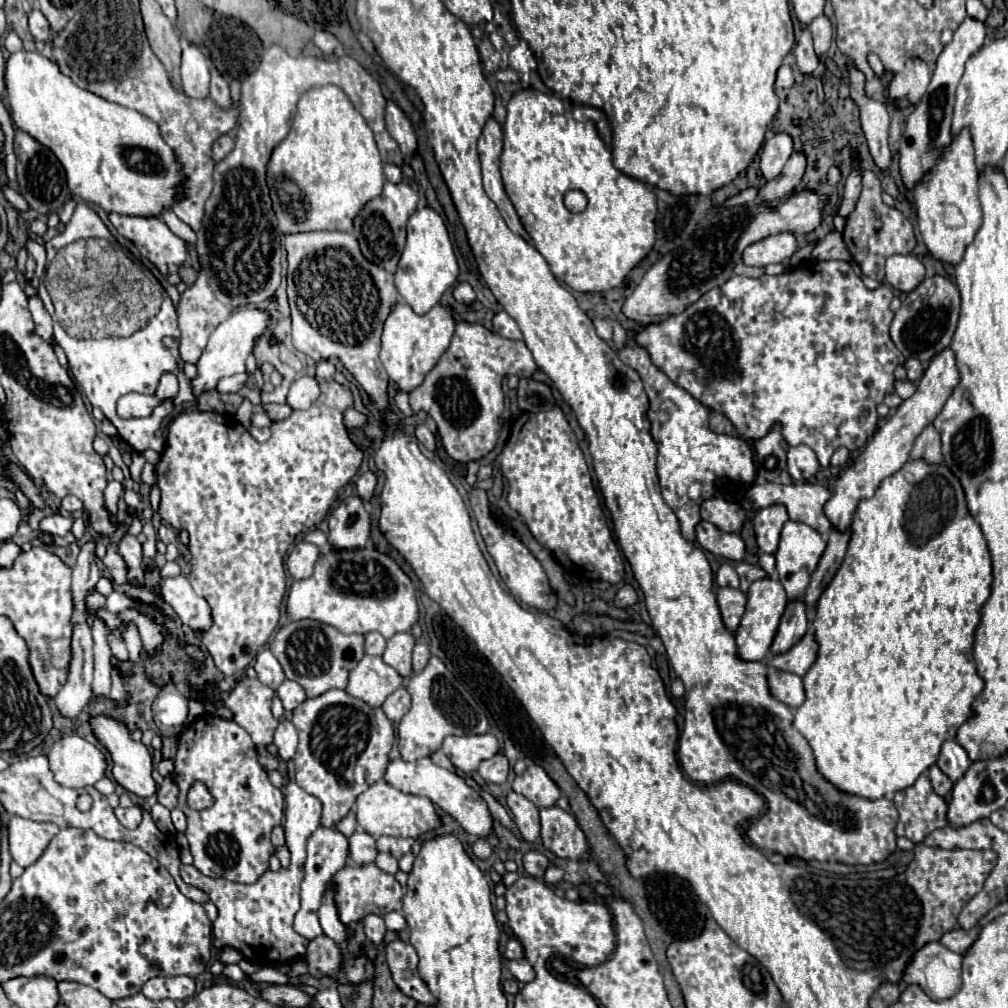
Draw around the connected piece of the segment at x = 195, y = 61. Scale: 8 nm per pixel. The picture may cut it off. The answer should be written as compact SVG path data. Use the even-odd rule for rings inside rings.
M192 44L182 46L182 86L192 98L208 98L210 68L206 56Z

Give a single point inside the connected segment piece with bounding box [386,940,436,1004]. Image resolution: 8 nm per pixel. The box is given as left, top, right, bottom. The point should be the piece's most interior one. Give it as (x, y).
(401, 957)

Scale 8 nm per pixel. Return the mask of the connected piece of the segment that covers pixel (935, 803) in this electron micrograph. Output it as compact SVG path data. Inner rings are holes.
M926 772L914 782L914 786L896 792L892 802L900 814L896 834L906 836L914 844L920 844L932 830L944 828L948 824L948 806L944 798L932 790Z

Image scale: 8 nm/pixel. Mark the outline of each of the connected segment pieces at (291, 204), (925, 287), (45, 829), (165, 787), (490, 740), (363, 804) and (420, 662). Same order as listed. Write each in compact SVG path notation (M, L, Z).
M338 86L304 92L288 136L274 148L268 162L268 188L280 232L350 232L354 216L368 200L380 196L382 184L384 172L374 134L348 96Z
M946 276L924 278L918 284L918 288L914 288L906 296L906 300L902 300L902 306L894 314L894 320L890 324L892 342L906 358L918 358L920 362L928 362L952 342L958 324L958 314L960 314L960 292L956 284Z
M12 816L8 822L8 836L10 854L14 862L22 868L34 864L58 830L60 828L52 822L34 822L20 816Z
M164 778L164 782L160 784L156 796L158 796L158 802L162 806L166 806L168 810L174 810L178 806L178 786L174 784L172 778Z
M492 734L482 736L446 736L442 752L452 760L456 770L470 774L478 770L478 764L492 758L498 752L498 740Z
M378 780L366 792L362 792L358 796L356 806L358 806L356 808L358 826L374 838L378 838L378 836L420 838L422 832L430 832L430 830L436 830L436 828L442 826L442 818L438 816L436 806L432 804L432 800L422 798L422 796L404 794L404 792L392 788L390 784L386 784L384 780Z
M416 644L414 648L414 672L420 672L424 668L424 664L428 664L430 660L430 650L426 644Z

